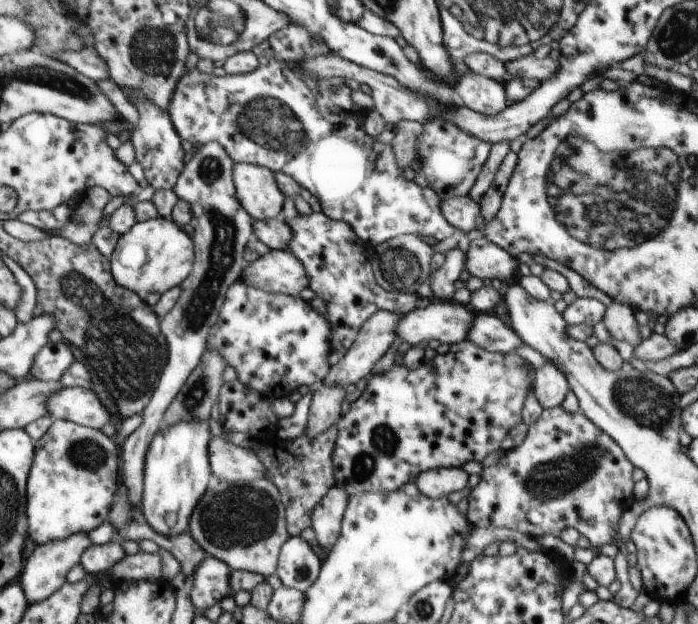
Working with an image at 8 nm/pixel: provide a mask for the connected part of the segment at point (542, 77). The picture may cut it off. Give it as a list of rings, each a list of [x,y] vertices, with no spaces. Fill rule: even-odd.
[[[533,54],[509,61],[505,66],[512,77],[535,79],[540,83],[554,76],[555,72],[559,70],[559,62],[552,60],[550,56],[544,59],[538,59]]]

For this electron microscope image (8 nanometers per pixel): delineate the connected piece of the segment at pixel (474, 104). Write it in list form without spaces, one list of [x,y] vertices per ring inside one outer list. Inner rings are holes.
[[[461,68],[454,91],[461,104],[484,115],[496,115],[509,105],[503,84]]]

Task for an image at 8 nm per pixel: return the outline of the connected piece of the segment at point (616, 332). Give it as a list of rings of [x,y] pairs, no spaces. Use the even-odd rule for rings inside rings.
[[[615,301],[607,306],[603,317],[606,329],[612,338],[624,341],[634,348],[643,342],[635,314],[636,311],[630,305]]]

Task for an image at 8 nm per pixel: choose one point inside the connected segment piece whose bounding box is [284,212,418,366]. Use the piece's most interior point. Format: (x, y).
(339, 271)

